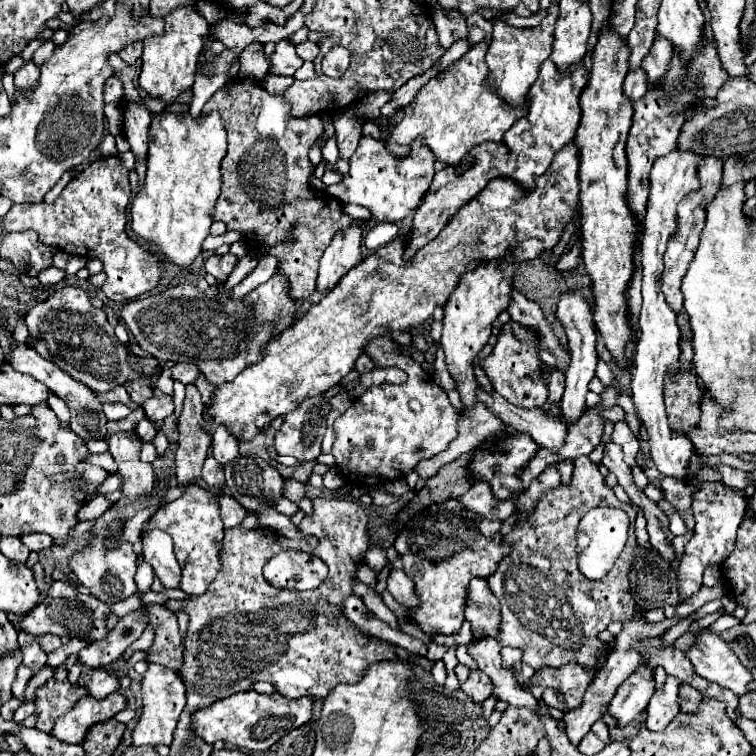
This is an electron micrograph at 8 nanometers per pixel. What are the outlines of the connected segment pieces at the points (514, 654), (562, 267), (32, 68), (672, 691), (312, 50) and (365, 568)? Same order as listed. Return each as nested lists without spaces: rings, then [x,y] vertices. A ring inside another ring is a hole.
[[[502,648],[502,660],[504,660],[504,666],[520,664],[520,660],[522,660],[520,648]]]
[[[576,244],[574,248],[570,248],[570,252],[566,252],[566,254],[560,258],[556,264],[556,268],[558,268],[560,272],[570,270],[570,268],[574,268],[578,262],[580,262],[580,244]]]
[[[30,60],[30,62],[26,62],[22,68],[18,68],[18,70],[14,72],[14,84],[16,84],[18,90],[26,92],[28,88],[34,88],[34,86],[36,86],[38,76],[40,76],[40,70],[38,70],[38,66]]]
[[[668,676],[664,686],[654,690],[654,696],[650,698],[650,704],[646,708],[646,712],[648,712],[646,726],[650,730],[654,730],[654,732],[664,730],[672,722],[672,718],[680,712],[678,686],[680,686],[680,680],[674,676]]]
[[[302,42],[302,44],[298,44],[296,46],[296,54],[302,58],[302,60],[316,60],[316,56],[318,56],[318,46],[314,44],[314,42]]]
[[[360,564],[360,566],[358,566],[356,575],[370,588],[374,588],[377,584],[377,577],[375,573],[367,564]]]

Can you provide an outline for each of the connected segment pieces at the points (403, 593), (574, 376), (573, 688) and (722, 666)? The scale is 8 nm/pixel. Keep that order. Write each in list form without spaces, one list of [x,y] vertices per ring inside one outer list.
[[[392,570],[388,576],[388,592],[394,596],[394,600],[406,608],[416,608],[420,604],[416,592],[414,592],[414,582],[410,576],[406,576],[404,570]]]
[[[568,290],[564,294],[558,296],[558,304],[556,304],[556,318],[560,320],[560,324],[566,330],[568,336],[568,350],[572,356],[570,368],[566,370],[566,390],[562,396],[562,414],[566,418],[568,424],[576,424],[578,418],[582,416],[582,410],[586,408],[586,394],[588,394],[588,382],[594,378],[596,374],[596,364],[598,364],[598,354],[596,354],[596,328],[592,322],[592,312],[590,312],[590,304],[582,298],[580,292],[576,290]]]
[[[566,664],[558,670],[544,668],[544,670],[538,670],[530,678],[526,688],[528,690],[538,688],[538,686],[552,688],[564,698],[564,710],[570,710],[570,708],[580,706],[580,700],[584,698],[588,682],[592,680],[594,674],[596,674],[596,670],[586,670],[580,664]]]
[[[698,632],[692,646],[684,654],[692,662],[698,676],[732,690],[738,696],[748,692],[746,684],[752,680],[752,676],[720,636]]]

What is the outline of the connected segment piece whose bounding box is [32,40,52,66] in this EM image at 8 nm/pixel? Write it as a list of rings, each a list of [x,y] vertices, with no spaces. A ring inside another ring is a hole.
[[[48,40],[46,44],[42,44],[42,46],[34,52],[34,58],[32,58],[32,60],[34,60],[38,66],[42,66],[50,56],[52,56],[52,40]]]

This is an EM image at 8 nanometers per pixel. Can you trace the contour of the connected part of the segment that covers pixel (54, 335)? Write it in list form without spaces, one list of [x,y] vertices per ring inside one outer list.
[[[74,286],[56,290],[46,302],[38,302],[26,316],[28,332],[34,340],[34,350],[46,360],[52,360],[60,370],[68,372],[74,380],[86,384],[92,392],[106,394],[120,384],[140,378],[128,364],[130,350],[122,346],[114,334],[114,326],[108,324],[106,314],[94,308],[88,294]]]

